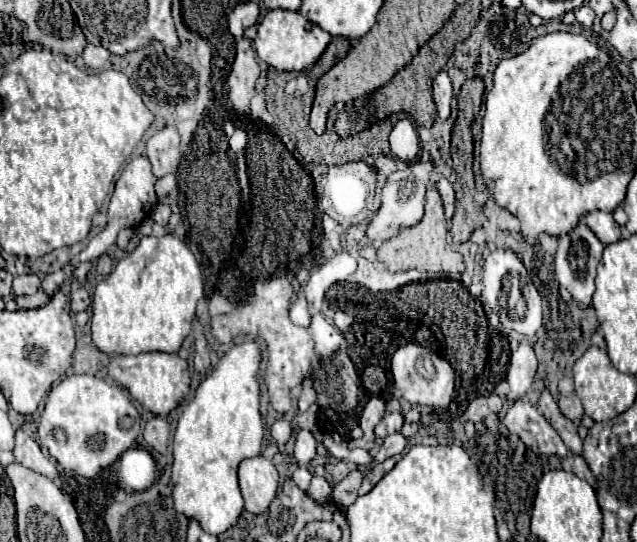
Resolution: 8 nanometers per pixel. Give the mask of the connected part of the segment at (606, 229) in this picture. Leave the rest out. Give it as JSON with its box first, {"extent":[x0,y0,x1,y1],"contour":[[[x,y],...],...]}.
{"extent":[583,211,621,245],"contour":[[[591,211],[583,217],[583,221],[589,225],[589,229],[593,229],[593,233],[599,237],[603,245],[609,245],[621,239],[621,227],[615,223],[611,213]]]}

